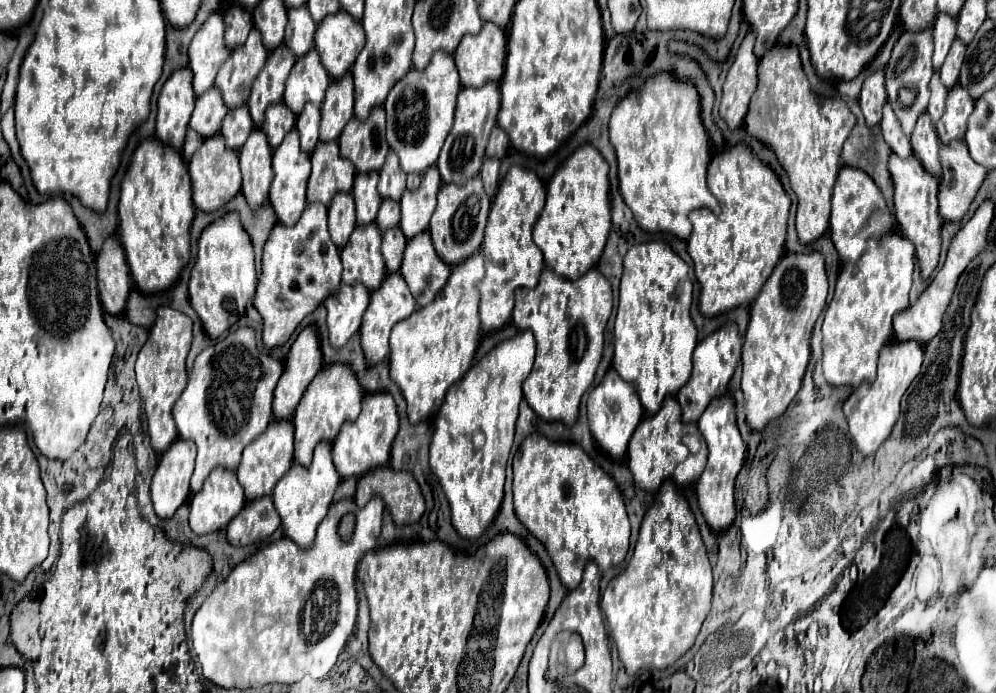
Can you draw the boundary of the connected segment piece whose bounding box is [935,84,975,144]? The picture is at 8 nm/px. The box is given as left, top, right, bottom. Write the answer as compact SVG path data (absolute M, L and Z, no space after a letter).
M955 84L949 90L947 96L947 106L945 106L945 114L941 116L941 120L935 124L937 128L937 136L941 142L953 142L953 140L963 140L963 134L967 130L967 118L973 110L973 98L967 94L967 90L959 84Z

